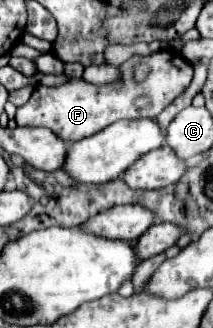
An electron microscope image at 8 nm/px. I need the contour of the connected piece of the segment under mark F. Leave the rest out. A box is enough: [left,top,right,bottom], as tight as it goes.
[17,50,193,142]

